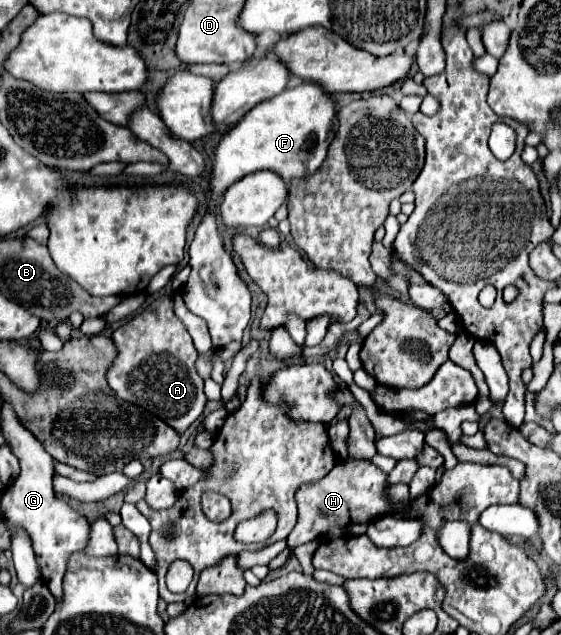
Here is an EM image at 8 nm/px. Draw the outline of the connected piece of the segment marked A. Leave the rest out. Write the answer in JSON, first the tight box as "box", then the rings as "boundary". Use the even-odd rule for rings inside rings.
{"box":[108,297,204,433],"boundary":[[[158,297],[156,305],[146,307],[138,317],[114,331],[118,357],[108,371],[108,383],[120,399],[132,401],[184,433],[204,411],[204,381],[196,371],[198,351],[186,325],[174,315],[174,301]]]}

